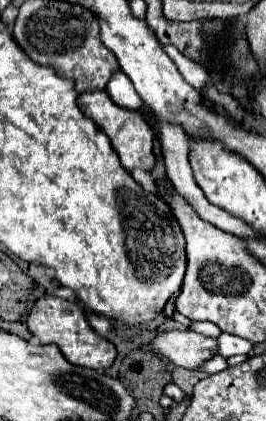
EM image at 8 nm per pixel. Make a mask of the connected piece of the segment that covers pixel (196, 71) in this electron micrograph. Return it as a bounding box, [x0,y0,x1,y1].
[163,45,207,93]

